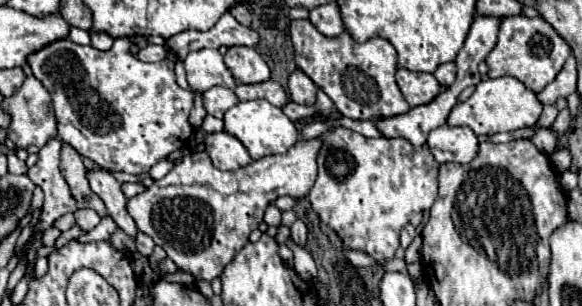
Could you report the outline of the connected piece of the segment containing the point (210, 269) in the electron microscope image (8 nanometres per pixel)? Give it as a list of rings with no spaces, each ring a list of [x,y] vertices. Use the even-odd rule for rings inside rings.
[[[320,138],[312,140],[298,140],[286,154],[282,156],[264,156],[260,160],[250,162],[246,168],[234,170],[234,172],[222,172],[212,166],[210,156],[206,152],[192,152],[184,156],[180,162],[174,164],[174,168],[160,180],[154,180],[150,188],[146,188],[142,194],[128,200],[128,212],[134,218],[140,232],[148,234],[158,246],[162,246],[168,254],[168,258],[186,272],[192,272],[196,280],[208,280],[212,282],[216,276],[222,274],[224,266],[232,262],[232,258],[248,244],[248,236],[254,230],[254,216],[256,216],[256,228],[262,222],[266,206],[276,200],[278,196],[292,196],[292,198],[304,198],[310,192],[310,186],[314,186],[316,178],[316,158],[322,148]]]

